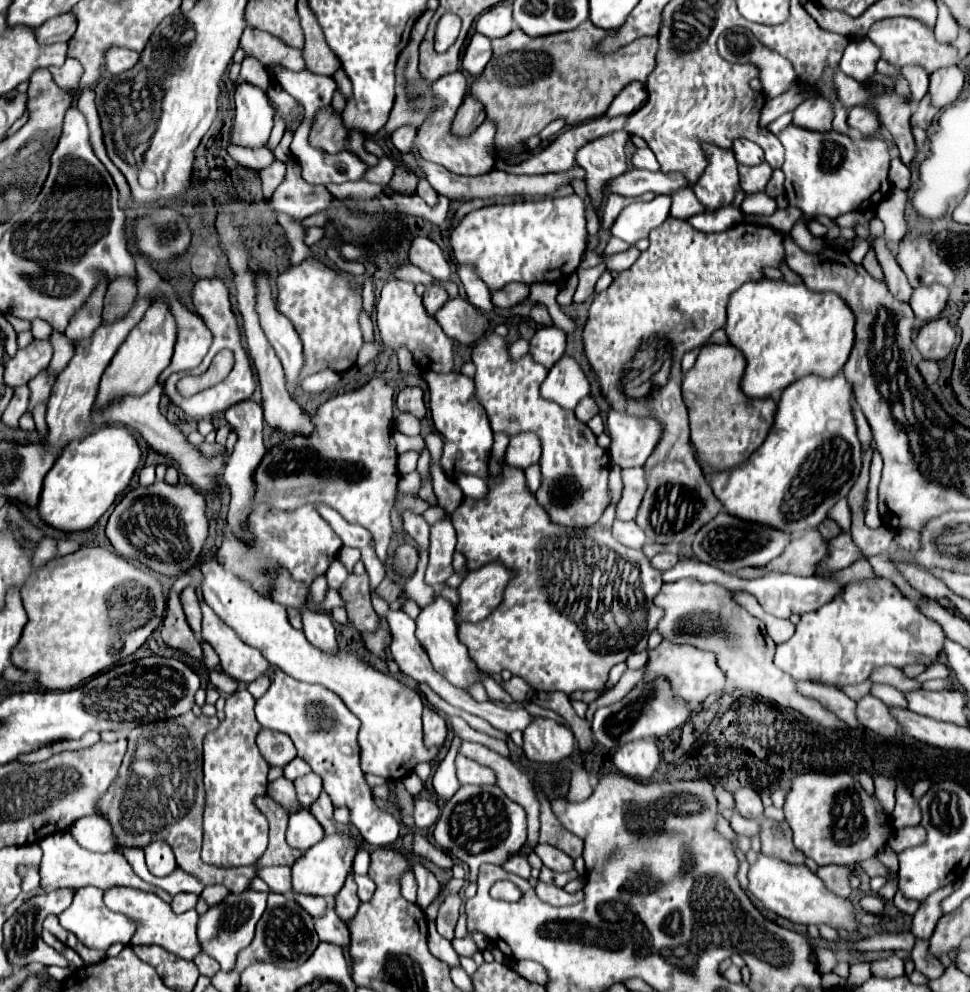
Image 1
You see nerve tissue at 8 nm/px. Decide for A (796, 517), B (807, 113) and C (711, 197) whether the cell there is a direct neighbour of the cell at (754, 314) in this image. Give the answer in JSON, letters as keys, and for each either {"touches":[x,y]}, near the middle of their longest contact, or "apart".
{"A":{"touches":[808,375]},"B":"apart","C":"apart"}

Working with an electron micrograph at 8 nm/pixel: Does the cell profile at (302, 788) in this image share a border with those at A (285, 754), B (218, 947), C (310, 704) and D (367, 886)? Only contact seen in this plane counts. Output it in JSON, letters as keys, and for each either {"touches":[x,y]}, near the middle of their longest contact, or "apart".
{"A":"apart","B":"apart","C":{"touches":[319,777]},"D":"apart"}

